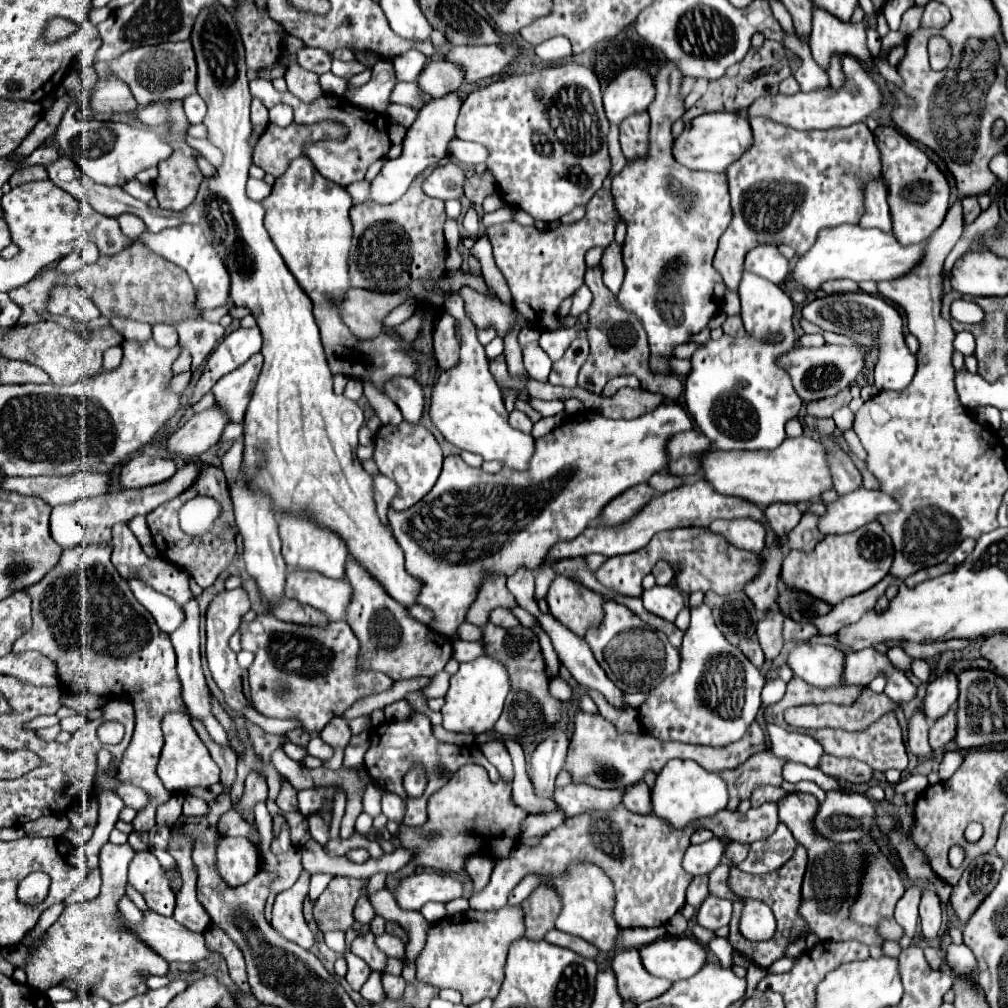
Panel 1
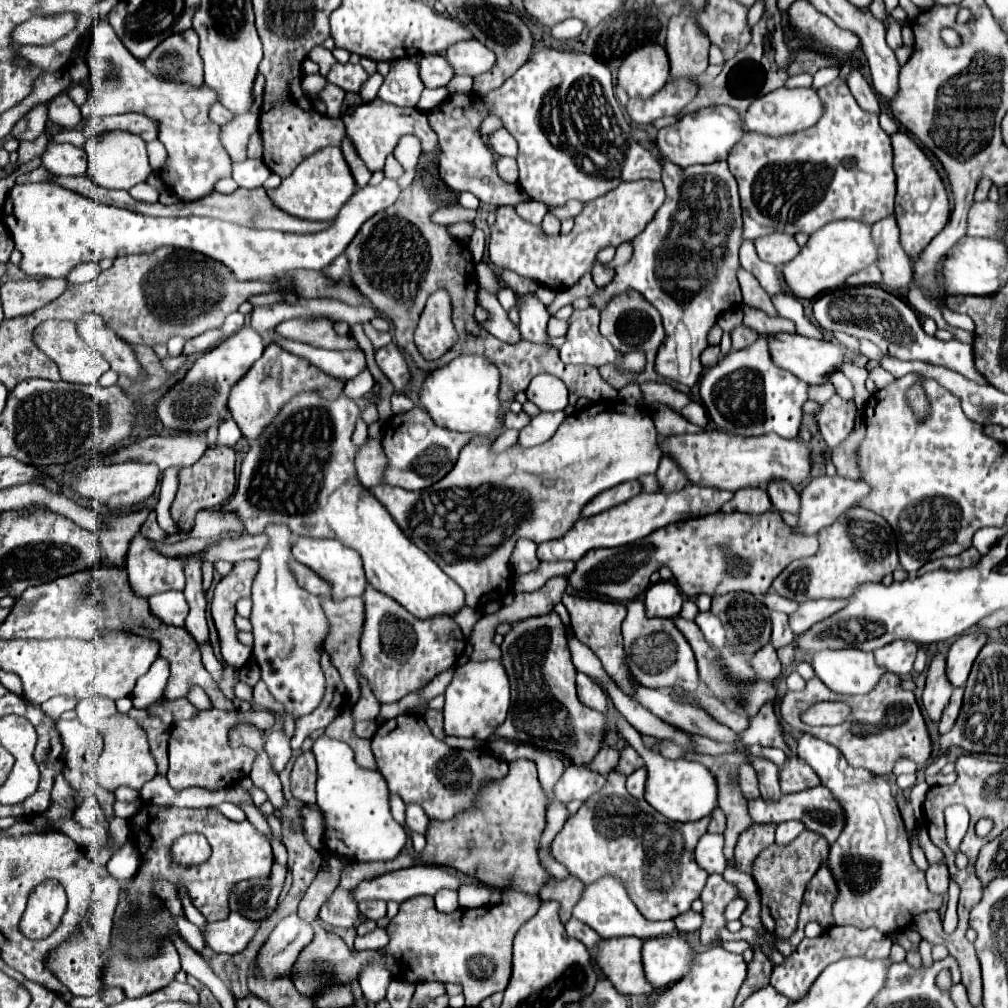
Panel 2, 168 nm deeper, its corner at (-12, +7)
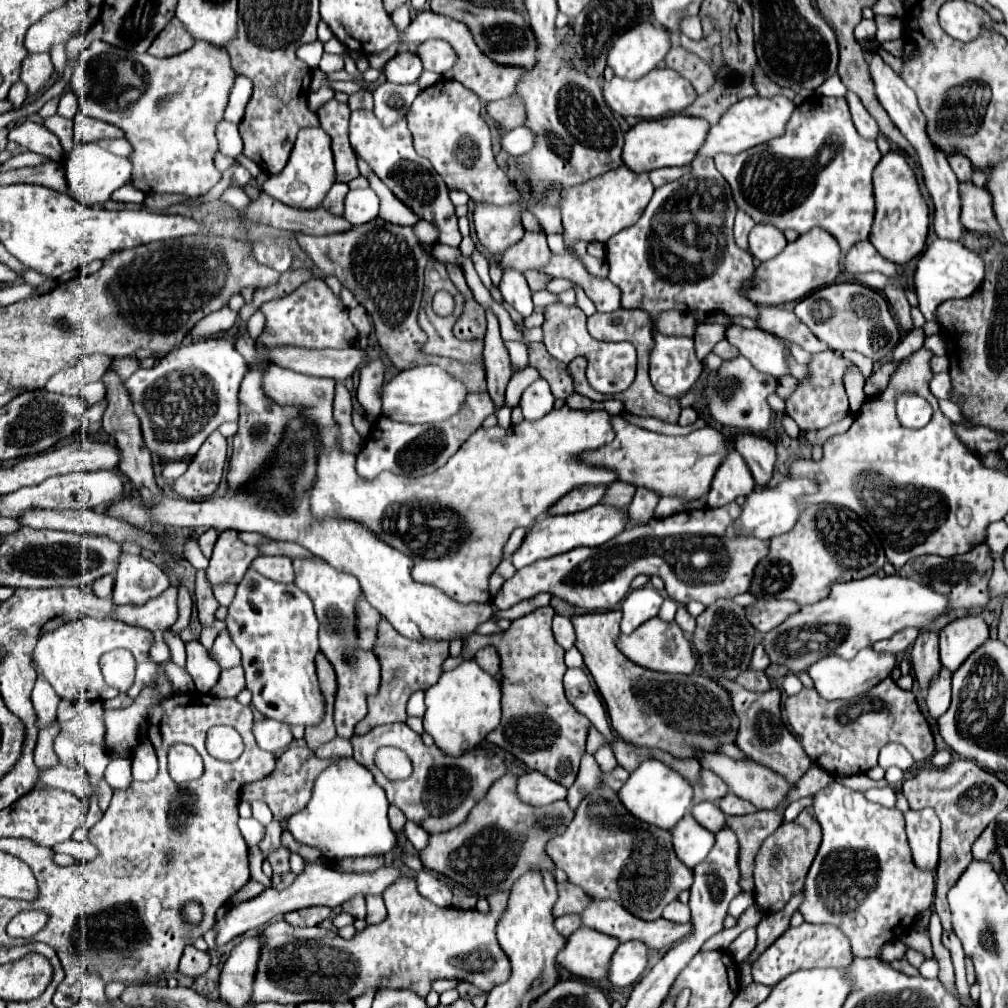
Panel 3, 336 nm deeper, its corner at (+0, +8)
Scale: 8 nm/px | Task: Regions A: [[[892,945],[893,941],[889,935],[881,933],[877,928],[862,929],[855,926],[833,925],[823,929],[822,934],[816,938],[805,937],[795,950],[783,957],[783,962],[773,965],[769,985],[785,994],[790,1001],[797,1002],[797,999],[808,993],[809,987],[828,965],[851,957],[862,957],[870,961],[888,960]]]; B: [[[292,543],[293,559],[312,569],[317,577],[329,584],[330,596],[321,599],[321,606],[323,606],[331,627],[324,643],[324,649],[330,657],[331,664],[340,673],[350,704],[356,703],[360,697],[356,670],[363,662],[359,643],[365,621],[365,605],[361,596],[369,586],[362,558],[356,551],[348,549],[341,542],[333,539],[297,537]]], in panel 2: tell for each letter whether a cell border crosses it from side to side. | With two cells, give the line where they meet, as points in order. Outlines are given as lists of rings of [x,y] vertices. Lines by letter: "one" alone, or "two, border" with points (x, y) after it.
A: one
B: two, border (330, 595), (334, 600), (341, 600), (348, 596), (360, 597)

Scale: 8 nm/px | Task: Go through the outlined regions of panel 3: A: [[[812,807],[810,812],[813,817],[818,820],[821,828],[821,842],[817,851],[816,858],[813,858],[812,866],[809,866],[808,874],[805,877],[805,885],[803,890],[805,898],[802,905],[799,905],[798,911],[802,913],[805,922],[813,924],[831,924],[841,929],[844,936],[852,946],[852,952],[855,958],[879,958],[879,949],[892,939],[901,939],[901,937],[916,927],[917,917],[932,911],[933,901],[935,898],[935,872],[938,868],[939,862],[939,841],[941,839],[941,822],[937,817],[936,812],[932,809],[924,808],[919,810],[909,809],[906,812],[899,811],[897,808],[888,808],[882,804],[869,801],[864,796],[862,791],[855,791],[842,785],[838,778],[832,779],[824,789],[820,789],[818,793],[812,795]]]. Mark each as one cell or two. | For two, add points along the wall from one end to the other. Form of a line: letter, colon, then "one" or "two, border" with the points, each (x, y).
A: two, border (903, 812), (904, 829), (911, 859), (918, 868), (931, 871), (934, 874)

